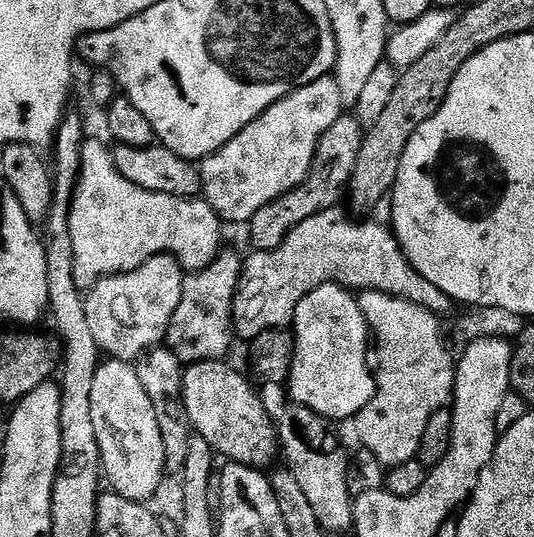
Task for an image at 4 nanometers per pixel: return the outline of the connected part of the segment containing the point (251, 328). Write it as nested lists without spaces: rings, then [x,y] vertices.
[[[337,206],[308,217],[303,223],[298,224],[285,238],[284,243],[276,249],[253,251],[252,256],[243,261],[241,280],[234,297],[233,331],[237,337],[239,335],[244,342],[251,342],[261,332],[287,327],[293,321],[295,310],[304,296],[326,283],[336,283],[354,292],[384,292],[406,299],[410,303],[420,304],[440,316],[454,308],[453,299],[412,268],[403,254],[402,246],[387,225],[384,227],[378,222],[358,223],[348,218],[342,209],[343,207]]]

